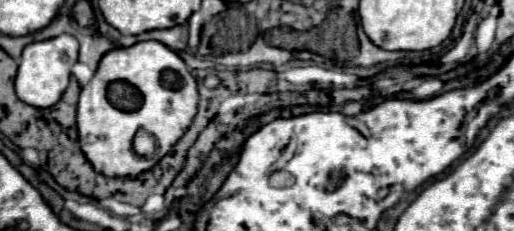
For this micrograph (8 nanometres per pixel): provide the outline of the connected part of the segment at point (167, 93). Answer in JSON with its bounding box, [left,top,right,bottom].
[77,41,197,177]

